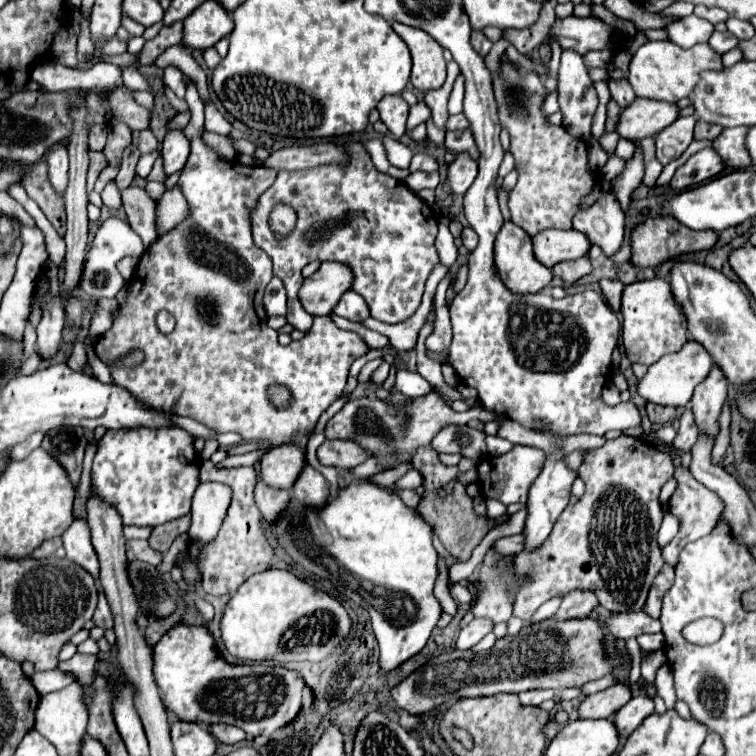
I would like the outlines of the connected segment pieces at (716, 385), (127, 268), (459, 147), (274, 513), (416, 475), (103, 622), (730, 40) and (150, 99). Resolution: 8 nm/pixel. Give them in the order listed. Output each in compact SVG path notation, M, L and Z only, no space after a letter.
M714 364L706 380L696 386L690 402L698 432L708 436L710 440L716 440L716 436L720 434L718 420L722 406L726 402L726 390L728 390L728 380L724 374L720 374L720 368Z
M124 258L124 260L118 262L118 272L120 272L126 280L130 280L130 278L132 278L132 272L134 272L134 268L136 268L136 264L138 264L136 258Z
M458 130L458 132L446 132L446 148L452 152L466 152L470 154L474 160L478 158L478 148L472 140L472 130Z
M256 484L256 504L262 512L262 516L266 518L266 522L276 524L280 520L280 516L288 510L290 504L290 494L288 490L276 490L276 488L268 488L264 484Z
M412 468L412 470L408 470L400 480L396 480L394 486L400 488L400 490L402 490L402 488L410 488L410 490L412 490L412 488L416 488L416 486L420 486L420 484L422 484L422 476L420 476L420 472L416 472L416 470Z
M100 588L100 594L98 594L98 606L96 606L96 612L94 612L92 620L96 622L96 626L100 626L100 628L104 628L104 630L114 626L114 614L112 614L112 610L110 610L110 604L108 604L106 594L104 594L102 588Z
M714 32L714 34L710 36L708 44L710 44L718 54L724 54L724 52L736 48L738 40L736 40L736 36L732 36L730 32Z
M132 92L132 98L140 104L140 106L144 106L146 110L154 110L154 104L156 104L156 100L154 100L154 96L150 94L150 92Z

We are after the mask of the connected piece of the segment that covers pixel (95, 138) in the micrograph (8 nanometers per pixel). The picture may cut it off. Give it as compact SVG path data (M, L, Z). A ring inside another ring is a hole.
M94 124L88 136L88 146L90 150L102 151L107 141L107 128L102 124Z

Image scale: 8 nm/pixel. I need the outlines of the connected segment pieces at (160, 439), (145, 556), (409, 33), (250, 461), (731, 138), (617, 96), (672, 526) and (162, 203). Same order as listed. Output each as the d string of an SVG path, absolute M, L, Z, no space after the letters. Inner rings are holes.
M132 428L132 432L106 432L106 436L98 442L98 452L94 456L92 484L104 500L118 508L124 524L156 526L180 518L190 512L190 500L198 486L198 460L192 434L182 428L162 428L160 432L148 432L148 428Z
M126 540L126 554L128 558L138 558L153 566L159 565L163 559L162 554L148 544L148 540Z
M392 22L394 32L408 44L412 54L412 78L410 82L418 90L436 90L446 80L446 60L442 56L442 46L432 40L420 28L404 26L400 22Z
M255 450L241 455L228 456L217 464L219 468L233 468L240 466L253 466L268 451Z
M744 126L726 128L712 142L712 148L716 150L716 154L720 154L722 162L728 168L732 168L732 170L748 168L752 164L752 158L748 156L748 150L744 148L744 136L746 136L746 132L748 132L748 128L744 128Z
M622 78L618 82L616 80L610 80L608 82L608 88L610 88L610 96L620 104L620 108L628 106L636 98L636 94L632 92L632 86L628 84L626 78Z
M666 512L662 526L660 526L660 532L658 532L658 544L666 546L678 534L678 528L680 528L680 520L674 514Z
M178 186L164 192L164 196L156 204L156 222L160 224L158 232L164 234L168 228L174 228L188 216L188 204L184 200L184 194Z

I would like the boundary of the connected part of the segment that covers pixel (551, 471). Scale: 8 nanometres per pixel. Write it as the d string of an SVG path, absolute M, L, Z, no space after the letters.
M550 454L544 462L544 468L540 472L540 476L534 480L534 484L530 486L530 494L528 494L528 518L524 524L524 552L532 552L538 550L544 540L550 536L554 522L558 520L560 512L566 508L568 498L570 498L570 486L572 480L576 478L576 472L568 470L562 462L564 454Z

